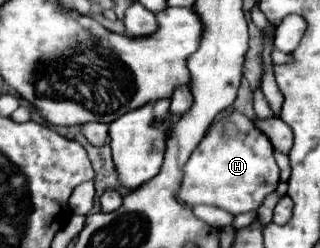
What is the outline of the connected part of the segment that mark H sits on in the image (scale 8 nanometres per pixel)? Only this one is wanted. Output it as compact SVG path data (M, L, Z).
M231 112L213 122L205 138L193 150L183 168L179 198L189 206L211 204L231 214L241 214L257 210L265 196L277 188L277 182L279 166L275 162L269 138L265 138L265 134L261 134L245 114Z

